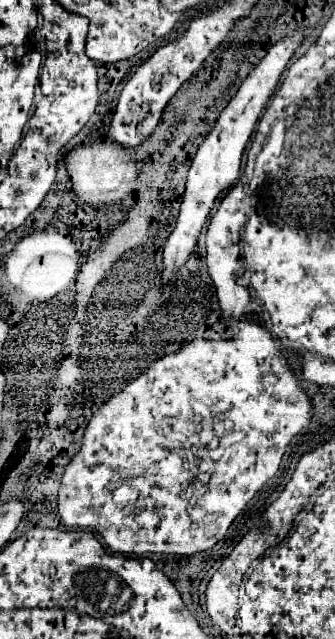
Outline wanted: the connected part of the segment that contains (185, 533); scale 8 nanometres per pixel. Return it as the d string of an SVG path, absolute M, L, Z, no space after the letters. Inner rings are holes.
M241 320L235 328L229 330L229 338L205 338L203 332L187 332L187 340L179 350L165 354L157 358L151 368L141 372L135 380L131 380L121 392L111 396L99 412L95 412L85 428L83 436L83 446L81 450L73 456L73 460L67 464L61 488L59 488L59 498L57 498L57 510L61 516L61 522L69 528L91 528L99 532L103 538L105 546L111 552L117 554L129 554L129 556L145 556L145 554L177 554L177 556L193 556L197 552L213 548L227 532L227 528L233 524L233 520L245 510L249 500L265 486L269 478L275 476L279 470L281 458L289 446L289 440L293 440L303 428L311 424L313 418L313 406L305 394L305 390L299 386L295 378L295 370L291 362L281 354L277 342L273 336L259 326L255 320ZM203 450L203 458L197 458L195 452ZM205 472L203 480L199 480L199 474Z

